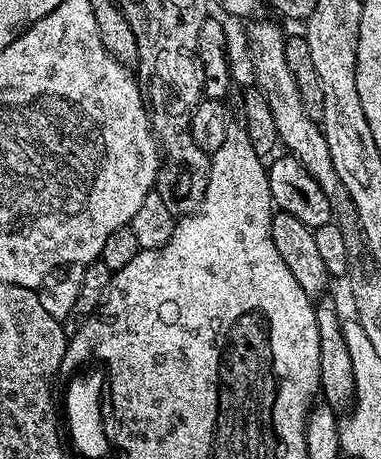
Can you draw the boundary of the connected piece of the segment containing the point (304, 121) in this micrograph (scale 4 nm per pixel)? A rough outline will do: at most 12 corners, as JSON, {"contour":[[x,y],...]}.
{"contour":[[271,22],[247,30],[254,85],[269,100],[282,149],[325,192],[351,252],[355,205],[320,123],[301,104]]}

